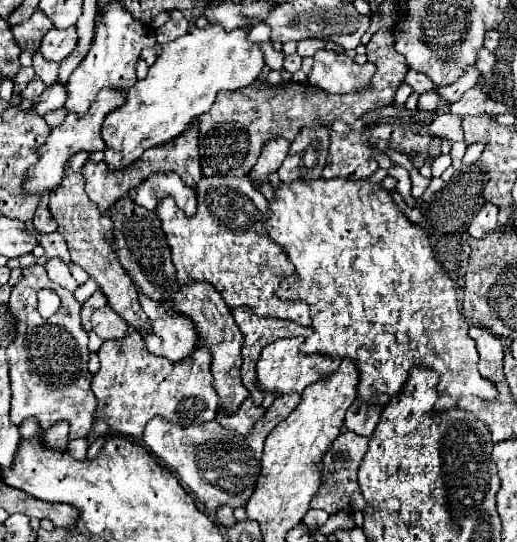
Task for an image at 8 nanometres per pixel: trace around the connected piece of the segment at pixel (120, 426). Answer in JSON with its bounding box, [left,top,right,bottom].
[88,330,220,444]

